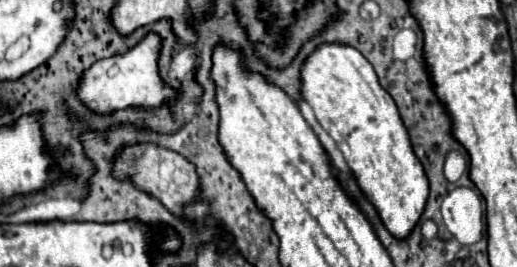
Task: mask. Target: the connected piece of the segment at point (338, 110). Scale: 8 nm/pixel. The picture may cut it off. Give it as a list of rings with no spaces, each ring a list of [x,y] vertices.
[[[321,43],[301,65],[301,97],[311,105],[319,125],[343,153],[359,189],[377,209],[395,239],[407,239],[419,223],[429,181],[417,159],[393,97],[381,87],[373,65],[347,43]]]

